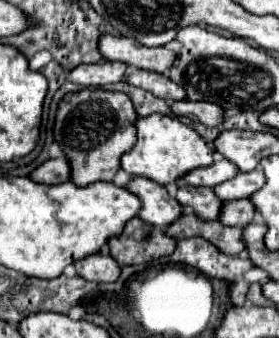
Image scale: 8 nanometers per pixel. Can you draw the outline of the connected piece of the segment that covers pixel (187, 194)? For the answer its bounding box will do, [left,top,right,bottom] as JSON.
[176,185,222,219]

